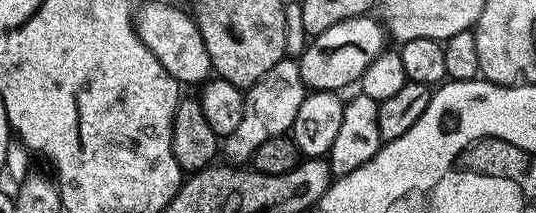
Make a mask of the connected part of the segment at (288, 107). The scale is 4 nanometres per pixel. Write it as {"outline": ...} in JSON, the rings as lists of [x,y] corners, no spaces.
{"outline":[[[284,59],[268,71],[256,84],[245,90],[244,116],[236,131],[224,139],[224,157],[230,163],[246,163],[253,158],[260,143],[268,143],[268,139],[289,134],[294,128],[296,111],[300,111],[300,103],[304,103],[307,95],[306,84],[300,79],[300,67],[297,60]]]}

